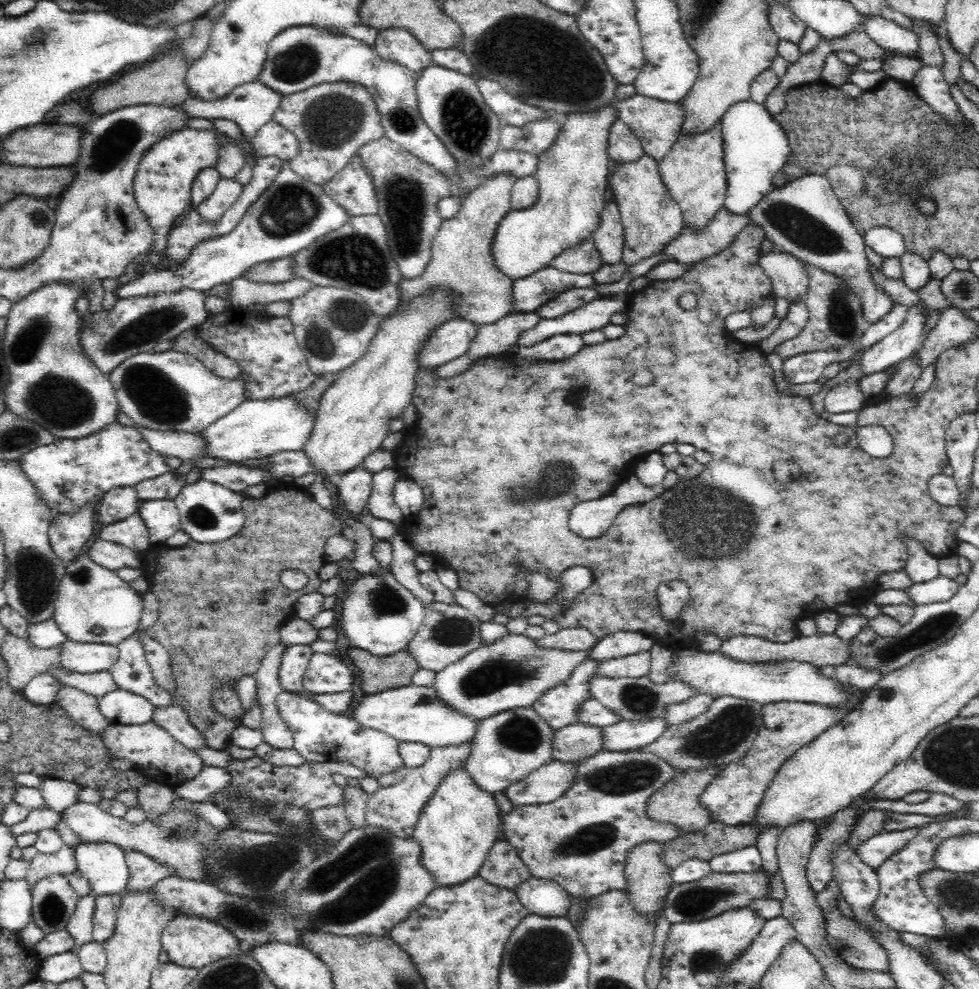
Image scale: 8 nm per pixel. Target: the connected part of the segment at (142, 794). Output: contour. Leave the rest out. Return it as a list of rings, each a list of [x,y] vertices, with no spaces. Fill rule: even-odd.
[[[149,782],[146,786],[138,789],[137,797],[147,820],[158,825],[160,818],[166,816],[175,796],[173,788],[156,782]]]

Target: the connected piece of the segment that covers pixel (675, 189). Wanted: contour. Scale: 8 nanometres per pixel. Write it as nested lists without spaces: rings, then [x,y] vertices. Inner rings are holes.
[[[718,122],[706,132],[682,133],[659,162],[663,183],[680,205],[685,226],[693,230],[706,226],[724,204],[728,186],[724,157],[723,132]]]

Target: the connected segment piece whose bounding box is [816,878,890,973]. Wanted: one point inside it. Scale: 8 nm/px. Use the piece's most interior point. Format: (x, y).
(859, 948)

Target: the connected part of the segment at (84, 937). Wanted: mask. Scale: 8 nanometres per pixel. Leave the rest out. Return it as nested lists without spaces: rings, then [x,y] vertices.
[[[92,892],[88,896],[79,897],[78,908],[74,912],[70,922],[67,925],[67,931],[74,939],[74,948],[76,952],[83,944],[92,941],[93,913],[95,910],[94,896]]]

